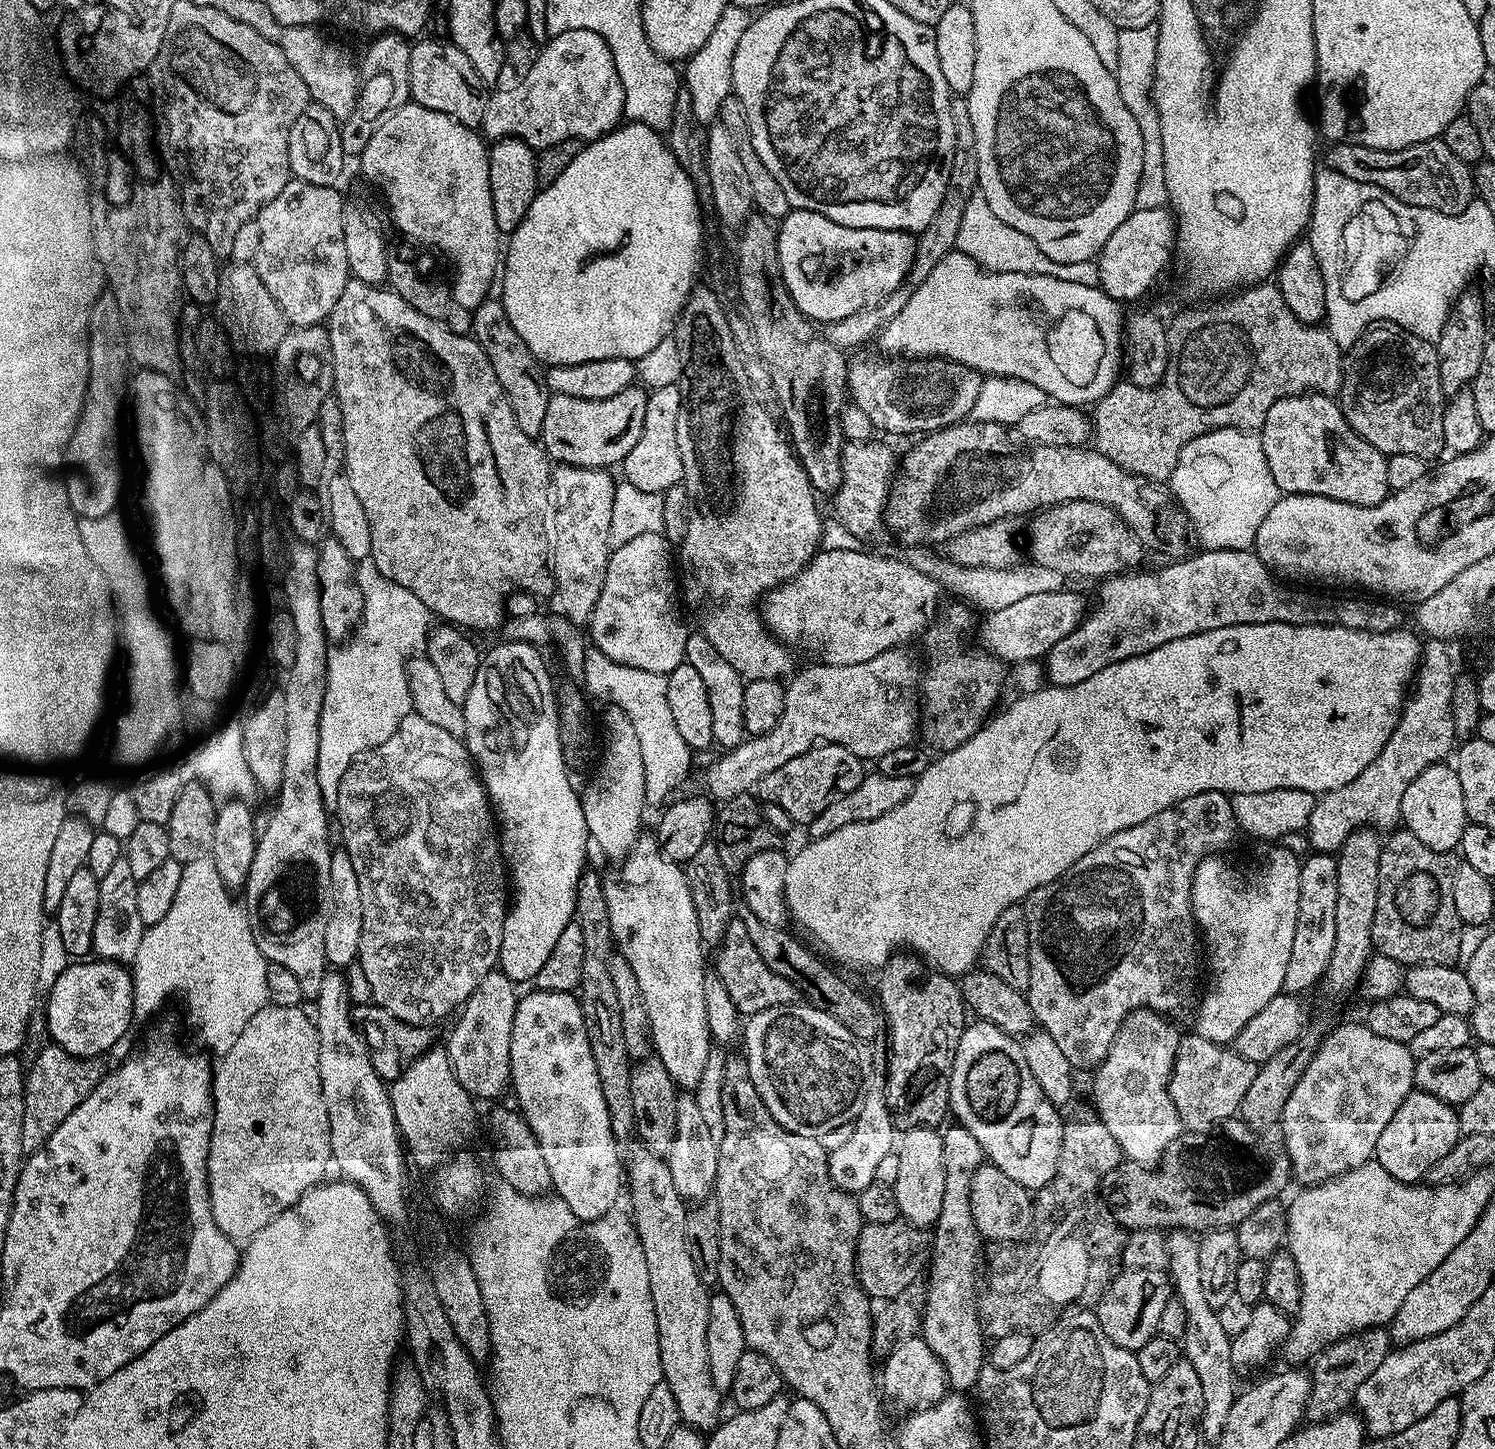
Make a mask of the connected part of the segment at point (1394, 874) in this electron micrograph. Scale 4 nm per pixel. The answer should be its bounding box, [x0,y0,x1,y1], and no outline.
[1372,830,1461,966]

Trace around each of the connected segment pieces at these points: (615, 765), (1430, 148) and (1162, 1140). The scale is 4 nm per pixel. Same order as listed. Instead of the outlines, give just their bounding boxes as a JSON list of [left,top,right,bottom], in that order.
[[580,704,646,862],[1323,138,1474,216],[1092,1010,1182,1165]]

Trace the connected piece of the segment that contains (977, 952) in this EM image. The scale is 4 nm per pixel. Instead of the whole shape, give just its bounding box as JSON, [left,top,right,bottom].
[784,622,1421,978]

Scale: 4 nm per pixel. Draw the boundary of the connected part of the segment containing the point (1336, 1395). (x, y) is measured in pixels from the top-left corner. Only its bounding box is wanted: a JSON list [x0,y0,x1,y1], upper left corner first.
[1307,1326,1393,1422]

